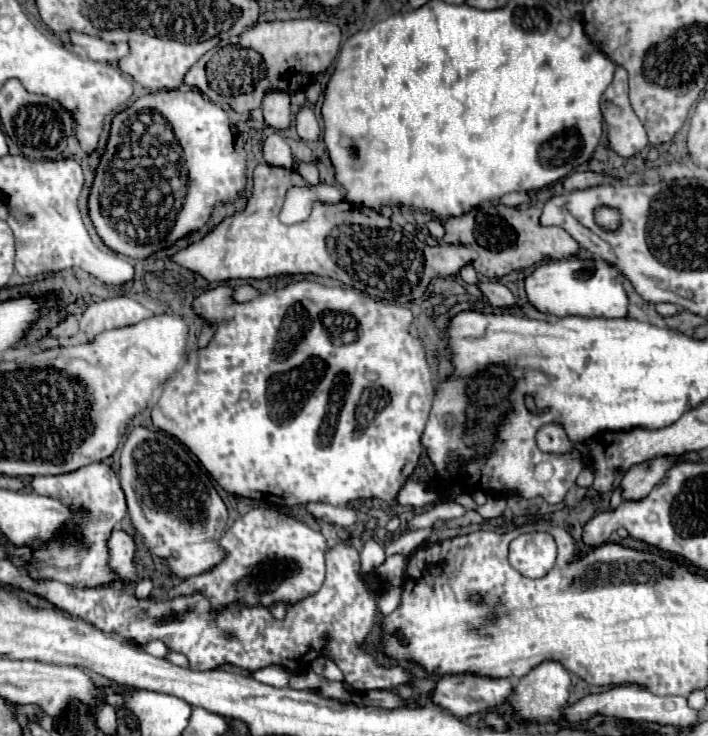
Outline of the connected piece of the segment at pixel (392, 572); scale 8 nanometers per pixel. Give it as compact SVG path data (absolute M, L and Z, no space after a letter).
M396 554L396 556L388 556L386 558L386 562L376 570L378 572L378 576L382 576L390 586L392 584L400 584L402 586L402 582L404 582L404 570L406 570L406 556L400 556L400 554Z

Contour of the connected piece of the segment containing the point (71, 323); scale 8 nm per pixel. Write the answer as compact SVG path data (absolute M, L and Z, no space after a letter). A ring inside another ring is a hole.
M68 316L64 322L60 322L56 328L50 330L50 336L62 338L62 336L72 336L76 332L78 332L78 320L76 320L76 316Z

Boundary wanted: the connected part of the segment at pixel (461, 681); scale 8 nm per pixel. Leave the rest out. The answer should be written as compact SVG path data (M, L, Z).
M472 672L442 676L438 686L426 702L432 702L450 714L464 718L474 712L488 710L504 702L512 692L512 684L506 678L478 676Z

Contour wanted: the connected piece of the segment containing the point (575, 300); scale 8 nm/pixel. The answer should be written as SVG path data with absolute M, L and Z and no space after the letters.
M564 258L550 260L538 266L526 278L526 294L530 304L558 318L564 316L584 316L584 318L624 318L628 314L628 294L620 280L620 270L606 260L594 258Z

